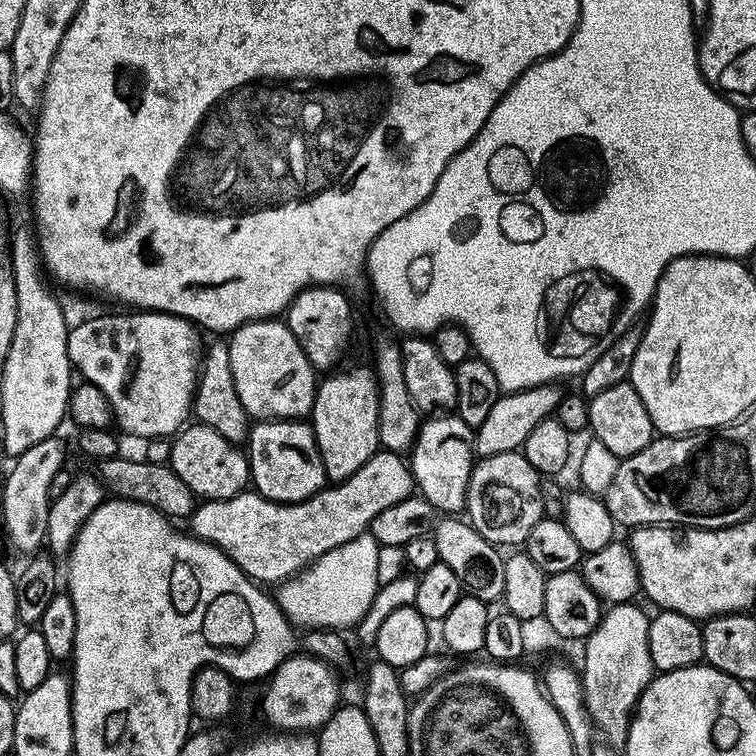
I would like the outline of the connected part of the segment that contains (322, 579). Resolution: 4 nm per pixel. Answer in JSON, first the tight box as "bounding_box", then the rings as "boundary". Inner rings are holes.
{"bounding_box":[282,534,405,630],"boundary":[[[371,534],[356,536],[350,542],[322,554],[303,572],[287,581],[288,601],[283,601],[282,607],[293,621],[313,620],[313,625],[321,628],[345,630],[358,623],[367,612],[373,611],[377,588],[396,581],[405,570],[403,548],[379,545]]]}

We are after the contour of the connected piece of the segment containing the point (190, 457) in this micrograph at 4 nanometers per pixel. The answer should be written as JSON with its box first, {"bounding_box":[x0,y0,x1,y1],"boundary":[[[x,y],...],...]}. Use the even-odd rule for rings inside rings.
{"bounding_box":[168,424,250,500],"boundary":[[[193,424],[193,428],[185,427],[172,440],[172,453],[168,464],[174,474],[178,474],[178,478],[182,478],[182,482],[190,486],[193,496],[204,500],[229,500],[231,496],[245,491],[250,484],[245,449],[222,438],[222,434],[218,434],[218,430],[211,428],[209,424]]]}

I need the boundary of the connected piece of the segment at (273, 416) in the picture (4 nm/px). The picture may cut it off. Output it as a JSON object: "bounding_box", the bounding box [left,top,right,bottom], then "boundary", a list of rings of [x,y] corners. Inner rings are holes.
{"bounding_box":[227,318,318,422],"boundary":[[[265,318],[242,324],[231,333],[227,345],[234,390],[238,390],[238,398],[249,418],[259,422],[311,417],[318,372],[283,319]]]}

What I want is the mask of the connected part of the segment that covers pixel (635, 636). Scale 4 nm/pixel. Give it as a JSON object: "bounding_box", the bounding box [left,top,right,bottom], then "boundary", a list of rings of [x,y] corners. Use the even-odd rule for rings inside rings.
{"bounding_box":[582,602,655,744],"boundary":[[[629,602],[609,607],[583,645],[582,679],[588,713],[601,733],[614,744],[627,739],[636,703],[655,673],[648,640],[650,616],[638,605]]]}

